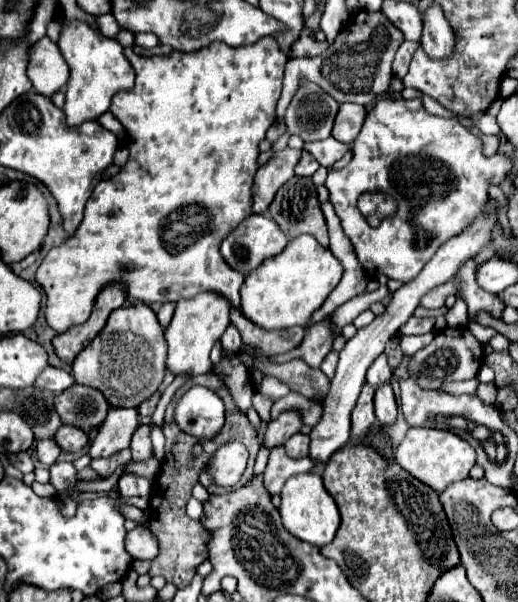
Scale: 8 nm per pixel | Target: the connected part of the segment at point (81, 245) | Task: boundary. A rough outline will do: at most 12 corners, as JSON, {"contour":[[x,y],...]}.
{"contour":[[274,38],[124,54],[130,158],[36,272],[56,332],[96,296],[240,306],[288,58]]}

